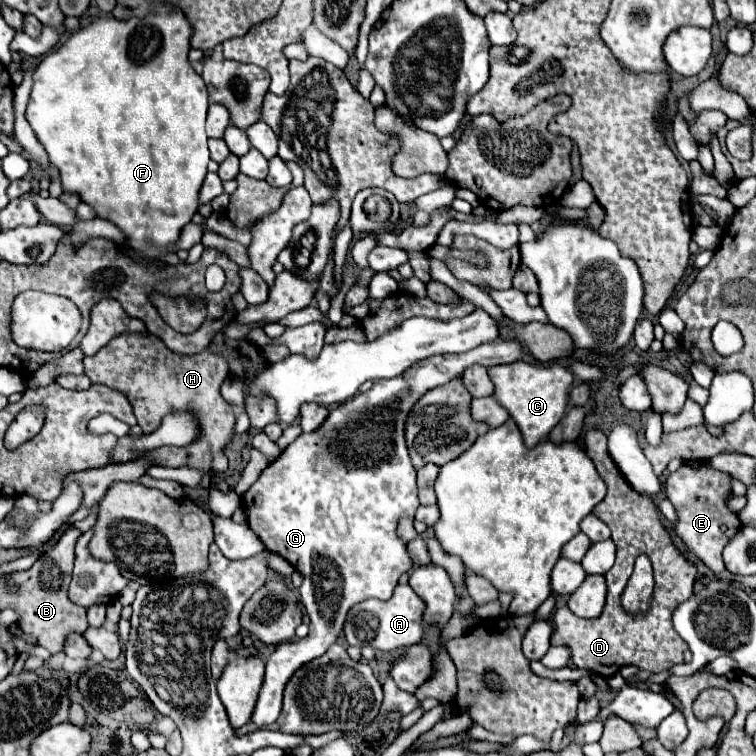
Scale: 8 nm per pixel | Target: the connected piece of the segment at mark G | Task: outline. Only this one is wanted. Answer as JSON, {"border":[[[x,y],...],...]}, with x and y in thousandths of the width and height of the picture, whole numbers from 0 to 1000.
{"border":[[[660,448],[604,470],[570,470],[567,475],[560,475],[557,480],[541,485],[533,499],[528,496],[520,501],[496,504],[485,520],[472,520],[467,528],[438,541],[430,560],[419,570],[398,573],[358,615],[348,620],[340,636],[319,657],[319,671],[327,679],[327,692],[332,702],[348,716],[351,726],[380,739],[401,761],[396,787],[403,811],[409,813],[409,840],[366,853],[353,872],[351,901],[343,914],[337,940],[332,946],[332,956],[337,956],[340,964],[351,964],[353,959],[364,956],[372,940],[377,903],[401,877],[425,869],[435,858],[435,853],[446,848],[448,837],[454,835],[459,808],[470,798],[478,798],[488,790],[515,792],[520,787],[525,766],[546,750],[536,718],[522,705],[528,687],[549,684],[549,676],[554,671],[549,618],[541,607],[536,586],[536,554],[541,552],[541,541],[546,541],[546,536],[567,515],[610,499],[612,491],[623,483],[652,485],[660,480],[684,478],[689,472],[687,462],[689,456],[684,456],[681,451]]]}

